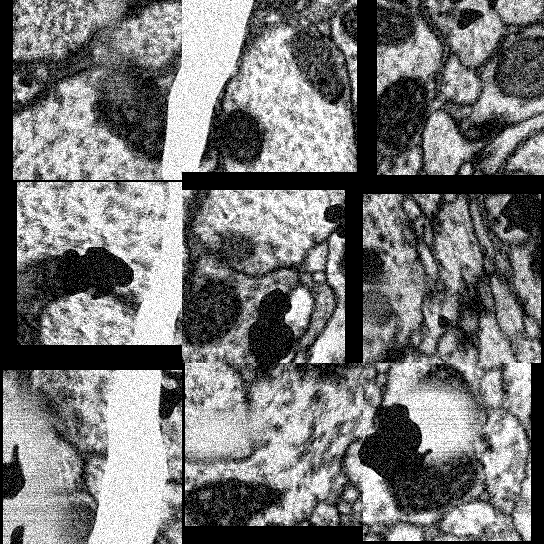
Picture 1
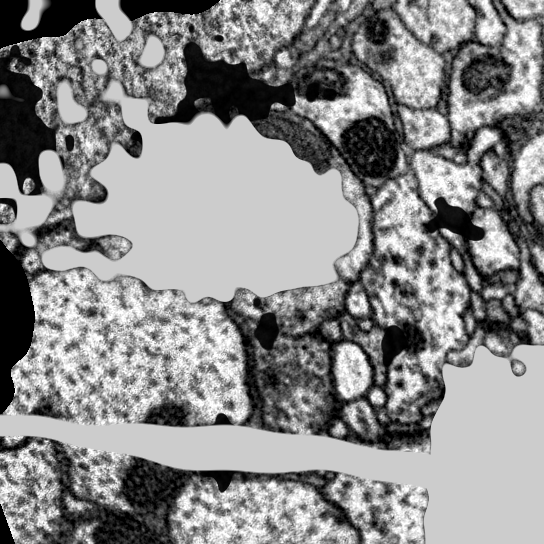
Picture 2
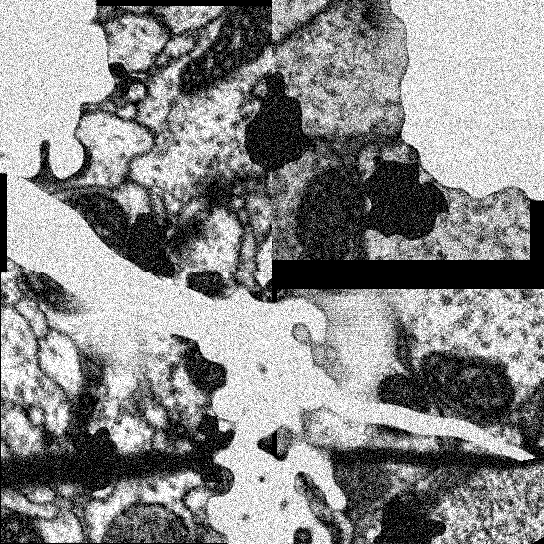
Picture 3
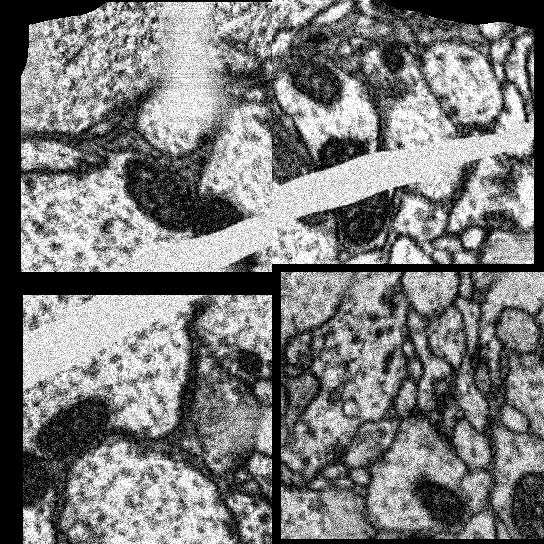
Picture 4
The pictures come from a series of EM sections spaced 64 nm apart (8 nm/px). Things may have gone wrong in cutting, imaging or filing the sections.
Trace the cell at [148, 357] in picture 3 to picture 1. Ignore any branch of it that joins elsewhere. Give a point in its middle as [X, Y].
[383, 273]

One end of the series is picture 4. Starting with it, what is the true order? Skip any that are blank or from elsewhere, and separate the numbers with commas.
4, 2, 1, 3

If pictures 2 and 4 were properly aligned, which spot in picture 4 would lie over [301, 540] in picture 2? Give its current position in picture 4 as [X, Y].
[185, 530]

